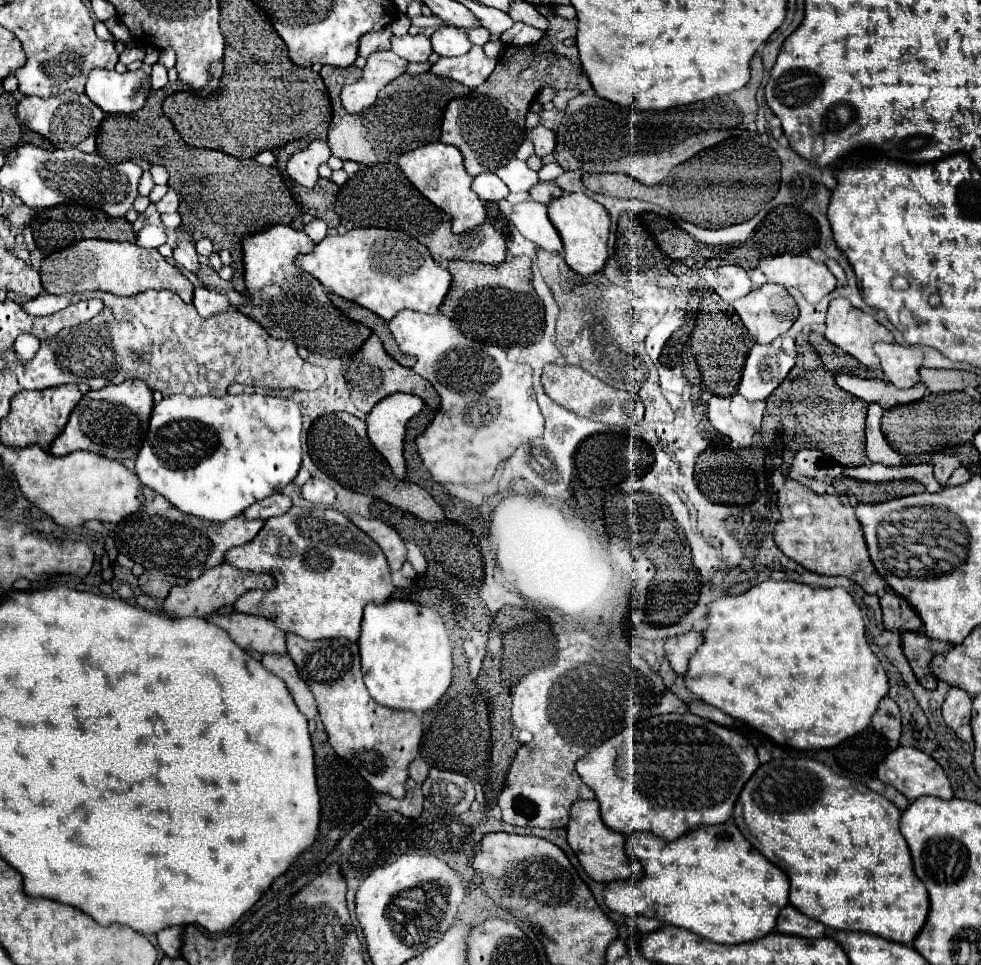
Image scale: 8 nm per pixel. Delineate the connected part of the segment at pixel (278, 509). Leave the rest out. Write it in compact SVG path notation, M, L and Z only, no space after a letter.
M283 493L271 495L269 499L263 499L249 509L243 511L243 517L247 519L269 519L269 517L279 517L285 515L291 509L291 499Z

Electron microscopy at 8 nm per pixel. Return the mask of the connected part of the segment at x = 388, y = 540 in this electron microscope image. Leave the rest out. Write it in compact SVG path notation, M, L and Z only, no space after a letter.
M357 513L349 515L349 519L353 525L357 525L363 533L367 533L381 547L381 551L385 553L385 557L391 565L391 571L399 571L401 565L405 563L405 545L401 541L399 533L395 529L391 529L387 523L383 523L381 519L367 519Z

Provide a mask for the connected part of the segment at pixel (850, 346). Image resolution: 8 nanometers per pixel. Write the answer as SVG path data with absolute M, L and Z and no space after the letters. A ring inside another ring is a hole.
M833 299L829 303L825 337L853 357L867 355L867 345L873 347L877 341L893 341L889 329L879 325L871 315L853 307L847 299Z

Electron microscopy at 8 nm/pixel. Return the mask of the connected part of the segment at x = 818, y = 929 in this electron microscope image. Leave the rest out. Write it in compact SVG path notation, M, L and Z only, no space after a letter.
M787 905L781 909L775 929L785 935L797 935L797 937L807 937L807 939L815 939L815 937L825 935L823 923L809 919L807 915L797 911L793 905Z

